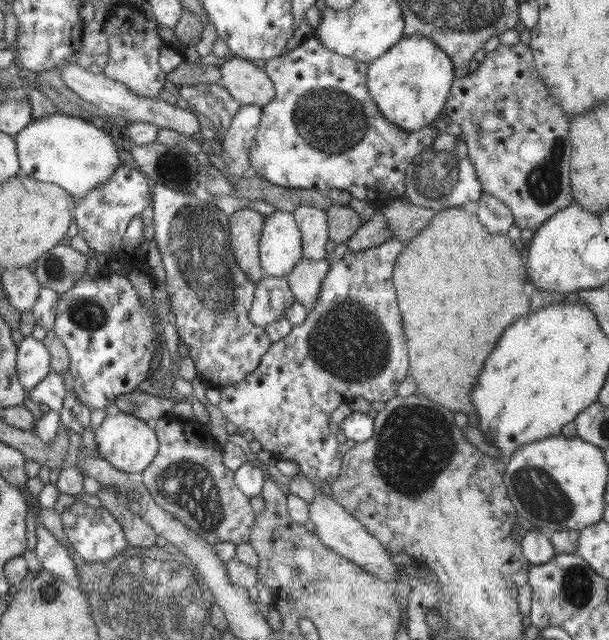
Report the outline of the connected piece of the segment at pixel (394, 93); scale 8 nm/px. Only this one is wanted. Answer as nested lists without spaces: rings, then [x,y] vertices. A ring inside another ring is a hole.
[[[410,36],[369,64],[367,88],[381,115],[406,132],[416,132],[430,126],[445,108],[455,77],[454,64],[444,51],[424,36]]]

